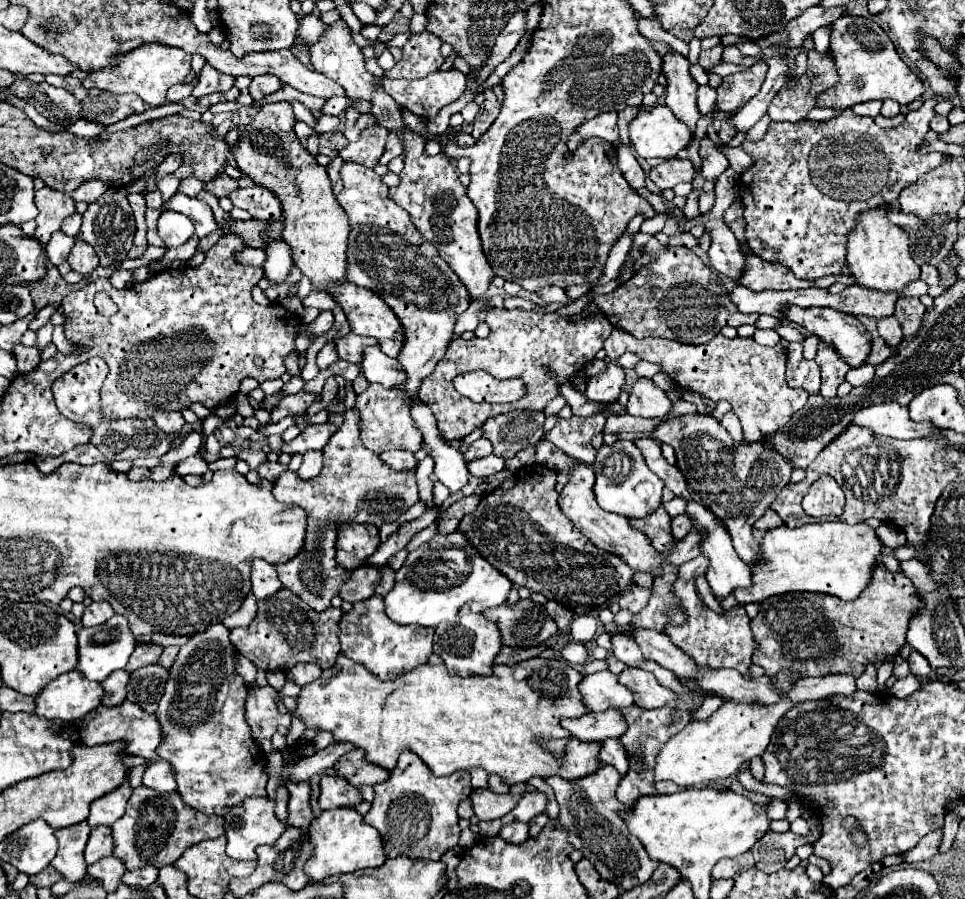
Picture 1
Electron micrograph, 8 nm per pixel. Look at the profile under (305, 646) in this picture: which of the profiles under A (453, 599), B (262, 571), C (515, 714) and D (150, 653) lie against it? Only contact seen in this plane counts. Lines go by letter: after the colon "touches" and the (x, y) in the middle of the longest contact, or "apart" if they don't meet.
A: apart
B: touches (270, 595)
C: touches (334, 663)
D: apart

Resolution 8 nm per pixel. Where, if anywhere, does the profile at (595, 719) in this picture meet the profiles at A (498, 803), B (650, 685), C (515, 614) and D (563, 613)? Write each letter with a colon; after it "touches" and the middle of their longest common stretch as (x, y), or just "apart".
A: apart
B: apart
C: apart
D: apart

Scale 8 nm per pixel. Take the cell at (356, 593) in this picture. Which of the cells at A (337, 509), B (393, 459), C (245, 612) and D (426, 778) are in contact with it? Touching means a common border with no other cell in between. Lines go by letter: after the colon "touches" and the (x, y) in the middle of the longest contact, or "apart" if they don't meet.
A: touches (343, 583)
B: apart
C: apart
D: apart

